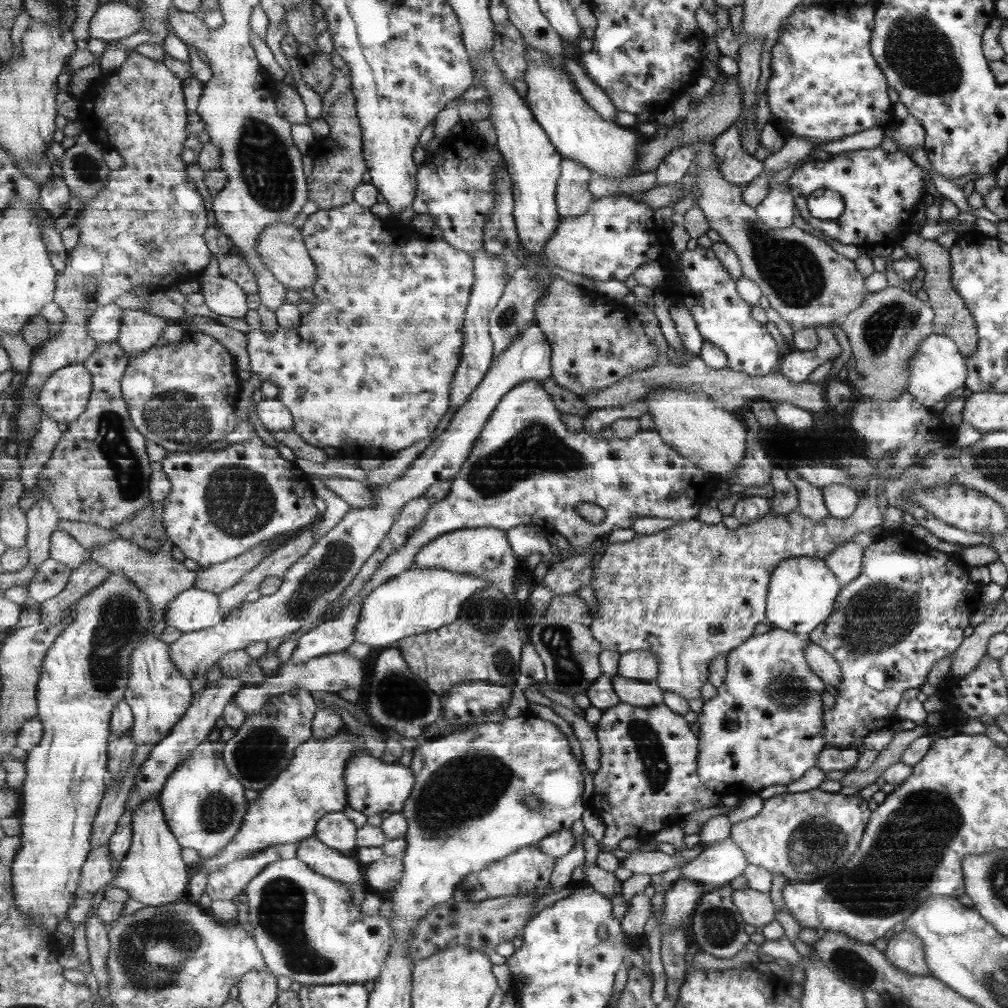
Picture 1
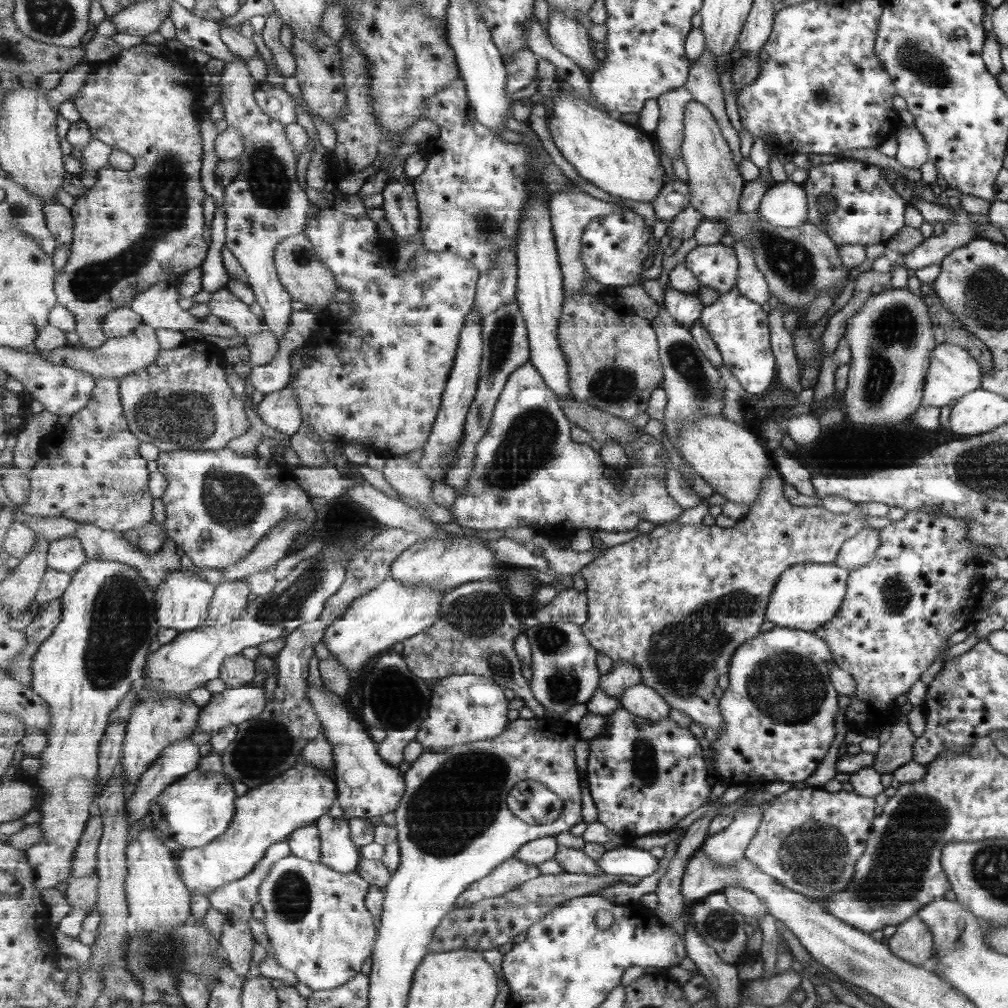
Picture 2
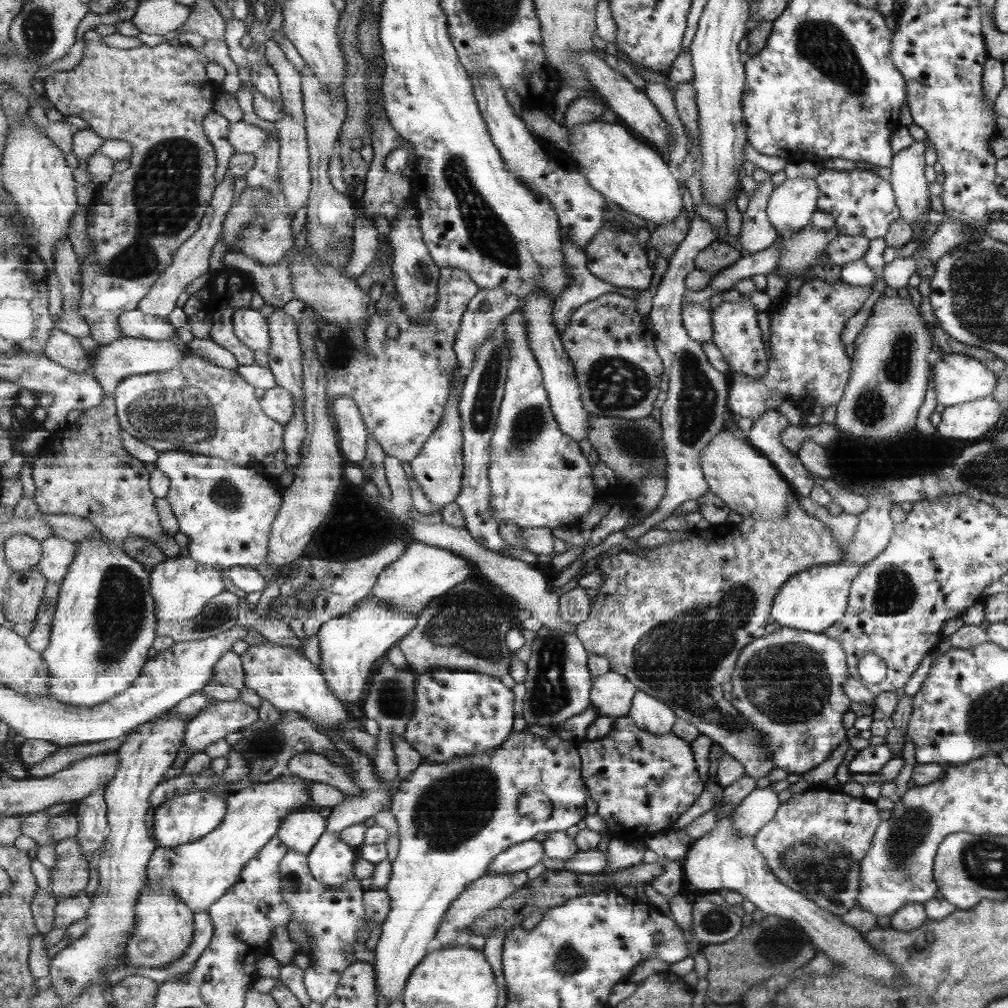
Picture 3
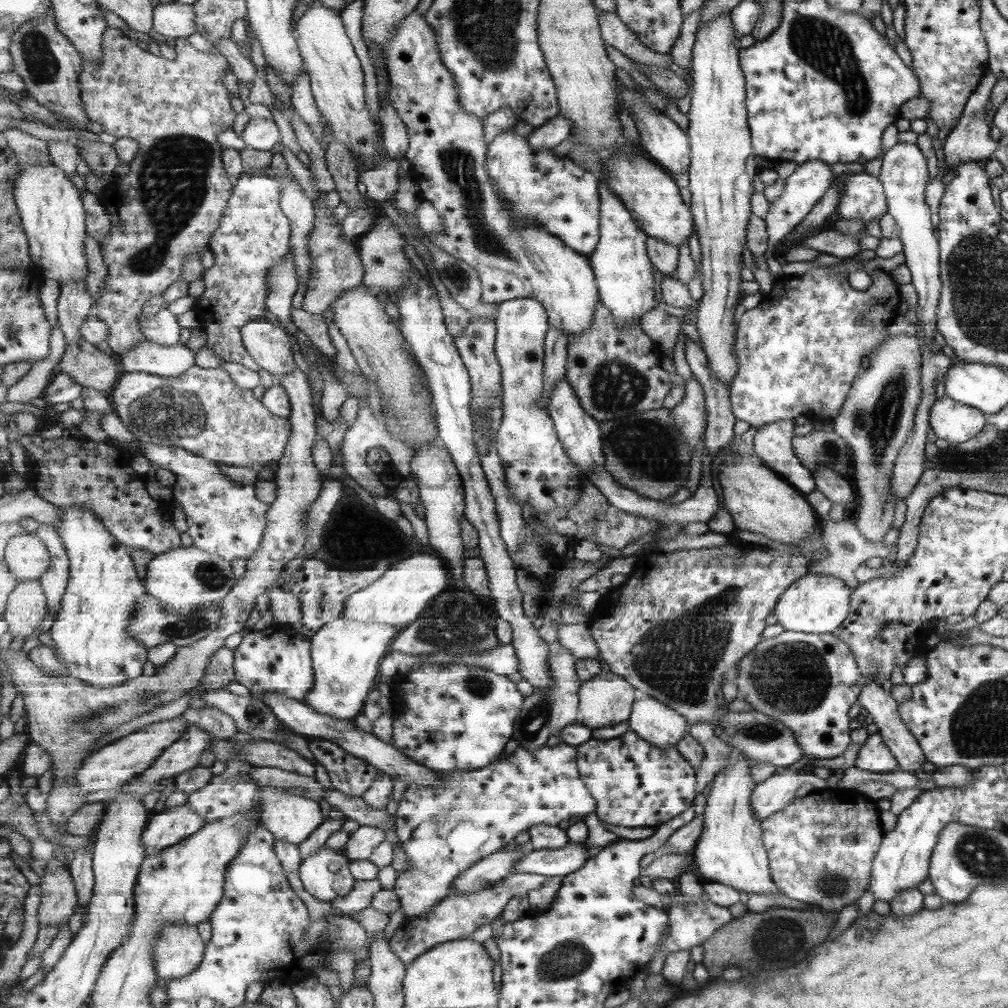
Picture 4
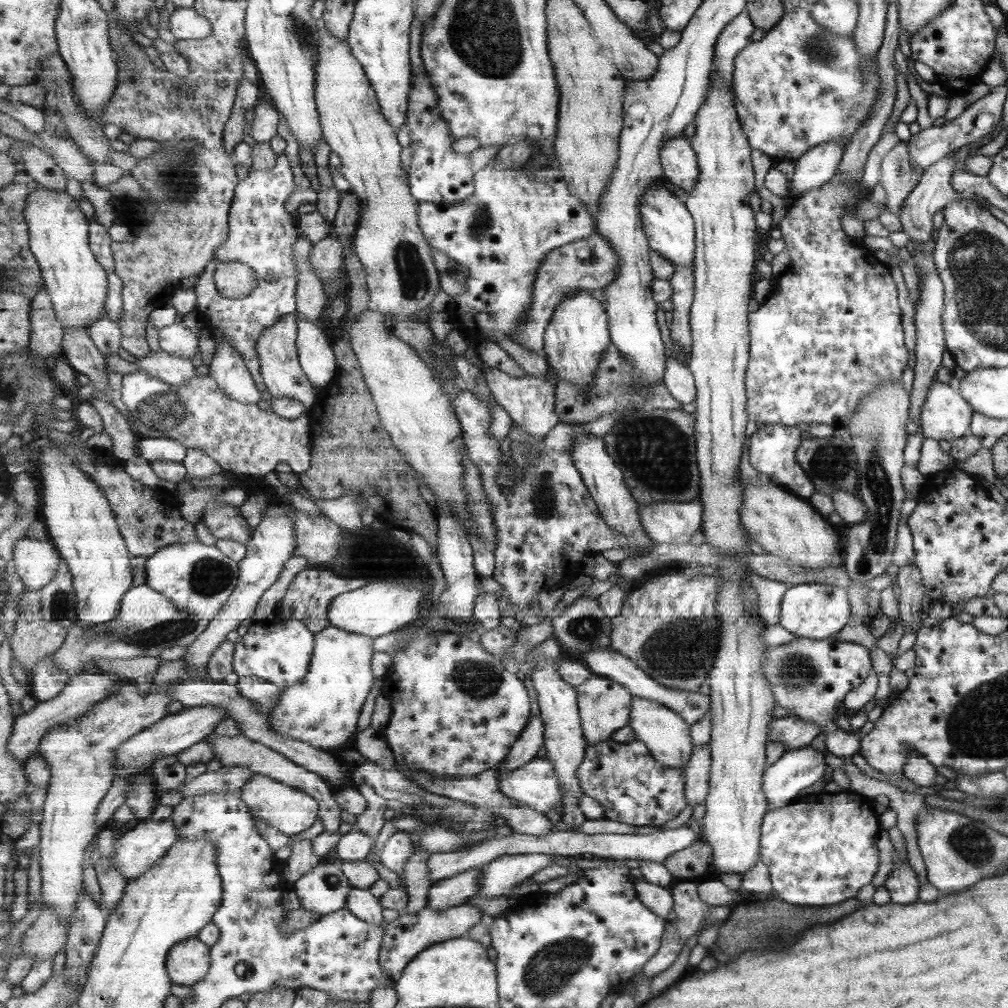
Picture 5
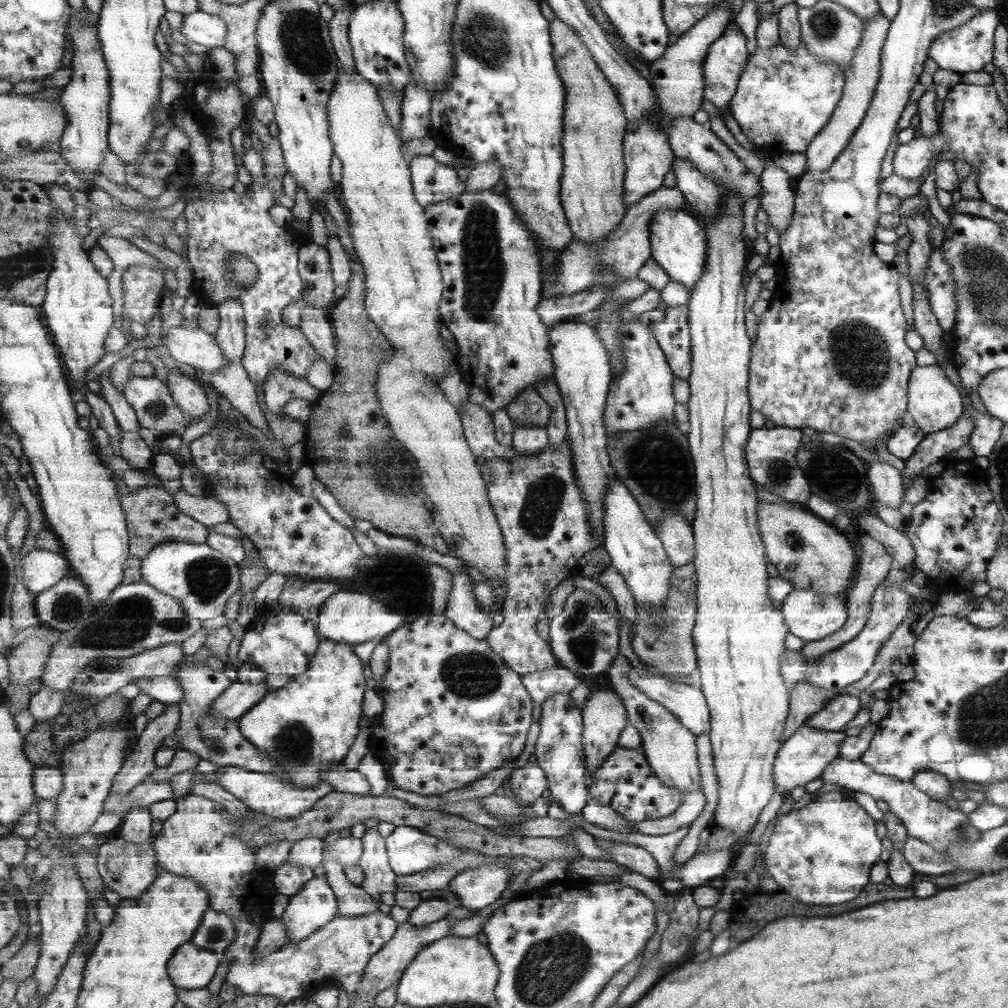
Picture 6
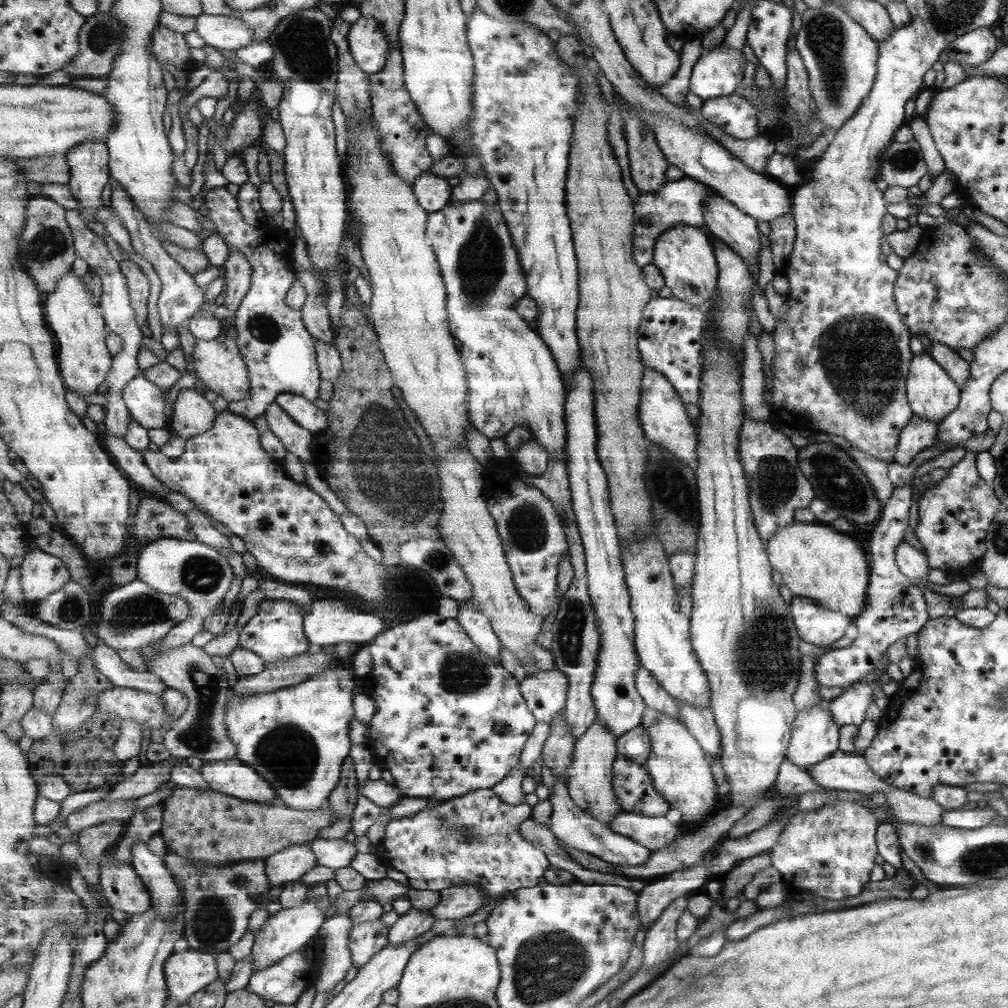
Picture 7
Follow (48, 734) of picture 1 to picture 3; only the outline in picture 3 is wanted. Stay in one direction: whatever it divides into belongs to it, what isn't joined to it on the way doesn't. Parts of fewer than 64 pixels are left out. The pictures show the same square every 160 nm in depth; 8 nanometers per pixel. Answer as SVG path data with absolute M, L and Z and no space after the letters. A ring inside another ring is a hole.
M89 537L77 541L77 556L62 582L62 591L51 624L51 644L42 653L50 668L50 696L76 707L94 707L125 692L144 673L149 650L158 637L156 600L152 595L150 571L133 560L120 543Z

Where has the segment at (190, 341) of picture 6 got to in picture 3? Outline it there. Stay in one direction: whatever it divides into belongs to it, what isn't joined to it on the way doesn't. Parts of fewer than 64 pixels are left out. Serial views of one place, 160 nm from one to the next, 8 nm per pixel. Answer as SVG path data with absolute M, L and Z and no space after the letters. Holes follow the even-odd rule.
M131 310L119 317L123 336L151 341L165 341L175 337L175 327L167 318L145 314L141 310Z

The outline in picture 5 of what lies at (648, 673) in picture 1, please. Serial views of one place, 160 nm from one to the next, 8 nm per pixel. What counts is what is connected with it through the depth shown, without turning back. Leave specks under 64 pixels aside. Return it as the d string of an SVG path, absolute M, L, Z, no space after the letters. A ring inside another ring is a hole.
M594 674L577 690L582 727L588 744L607 742L618 729L625 728L630 723L634 696L630 689L619 684L619 681Z

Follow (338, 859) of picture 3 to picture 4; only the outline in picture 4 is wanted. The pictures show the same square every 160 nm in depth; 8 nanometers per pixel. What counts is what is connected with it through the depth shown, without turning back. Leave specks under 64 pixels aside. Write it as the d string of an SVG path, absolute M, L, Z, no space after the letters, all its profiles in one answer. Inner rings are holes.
M326 847L307 857L299 870L307 892L329 904L337 896L351 894L356 880L350 869L350 862L350 857L343 851Z

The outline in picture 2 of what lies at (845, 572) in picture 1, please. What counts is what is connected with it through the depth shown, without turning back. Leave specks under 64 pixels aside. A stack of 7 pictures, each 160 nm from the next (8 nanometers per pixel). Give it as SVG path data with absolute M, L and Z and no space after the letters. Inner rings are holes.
M867 525L842 544L834 563L841 568L846 568L848 572L865 566L875 557L875 551L877 551L879 543L878 530Z

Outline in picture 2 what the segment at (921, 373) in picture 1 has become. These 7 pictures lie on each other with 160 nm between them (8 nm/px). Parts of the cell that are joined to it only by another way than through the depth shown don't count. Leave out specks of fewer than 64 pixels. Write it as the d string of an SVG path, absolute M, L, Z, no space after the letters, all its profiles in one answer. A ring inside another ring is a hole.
M951 344L936 345L931 356L930 368L926 374L921 404L939 409L948 406L951 400L961 399L963 395L979 388L983 382L983 375L978 361L971 357L965 349Z

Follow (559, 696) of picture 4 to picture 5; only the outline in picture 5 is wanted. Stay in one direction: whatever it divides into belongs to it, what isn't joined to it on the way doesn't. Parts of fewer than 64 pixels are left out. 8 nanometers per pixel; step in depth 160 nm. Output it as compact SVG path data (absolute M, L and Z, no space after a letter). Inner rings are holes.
M532 716L528 727L523 731L520 739L515 742L511 753L504 761L505 764L499 768L499 776L503 775L503 772L513 772L537 757L537 752L544 747L544 730L542 717Z

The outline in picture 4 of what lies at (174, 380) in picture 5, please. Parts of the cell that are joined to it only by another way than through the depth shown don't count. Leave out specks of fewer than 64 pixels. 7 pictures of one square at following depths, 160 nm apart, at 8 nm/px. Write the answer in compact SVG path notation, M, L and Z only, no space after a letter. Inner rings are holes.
M146 341L127 353L118 354L116 359L123 373L146 372L173 378L193 368L195 356L186 345L163 347Z

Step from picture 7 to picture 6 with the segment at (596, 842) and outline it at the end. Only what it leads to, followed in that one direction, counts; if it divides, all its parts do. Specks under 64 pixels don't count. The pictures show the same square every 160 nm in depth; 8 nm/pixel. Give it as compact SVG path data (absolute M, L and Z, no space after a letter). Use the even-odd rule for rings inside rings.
M621 843L605 851L615 862L625 865L633 872L643 874L651 880L661 879L662 870L659 868L657 859L645 848L631 843Z

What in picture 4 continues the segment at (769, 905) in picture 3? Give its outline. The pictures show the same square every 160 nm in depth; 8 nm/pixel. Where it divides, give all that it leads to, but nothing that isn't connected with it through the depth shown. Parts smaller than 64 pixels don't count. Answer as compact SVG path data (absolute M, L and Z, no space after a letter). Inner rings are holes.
M732 748L730 764L712 780L712 791L705 806L705 824L701 839L693 850L695 871L705 883L719 883L745 890L750 895L781 896L770 876L766 847L761 846L759 818L755 816L752 798L757 782L751 776L751 760Z

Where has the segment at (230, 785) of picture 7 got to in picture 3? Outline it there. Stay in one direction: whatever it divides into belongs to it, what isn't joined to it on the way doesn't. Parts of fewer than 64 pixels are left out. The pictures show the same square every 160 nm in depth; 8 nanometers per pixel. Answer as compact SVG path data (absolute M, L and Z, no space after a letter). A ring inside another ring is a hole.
M303 807L283 820L278 836L291 850L308 856L327 831L327 826L328 820L319 814L319 808Z

